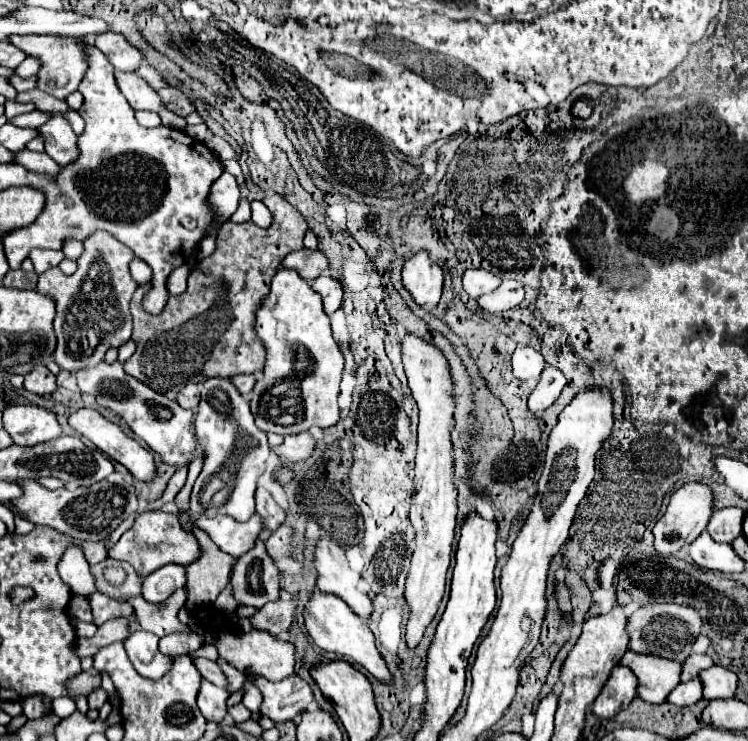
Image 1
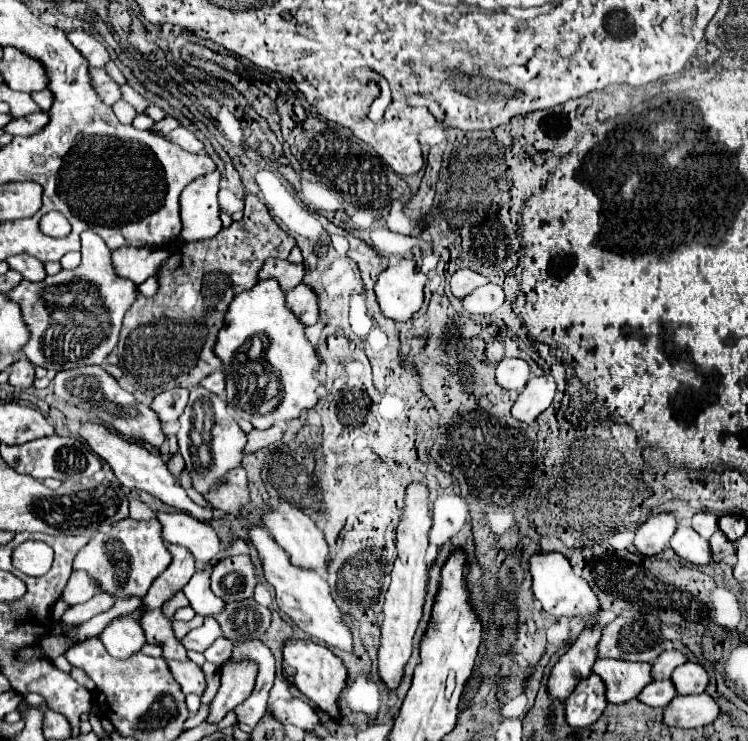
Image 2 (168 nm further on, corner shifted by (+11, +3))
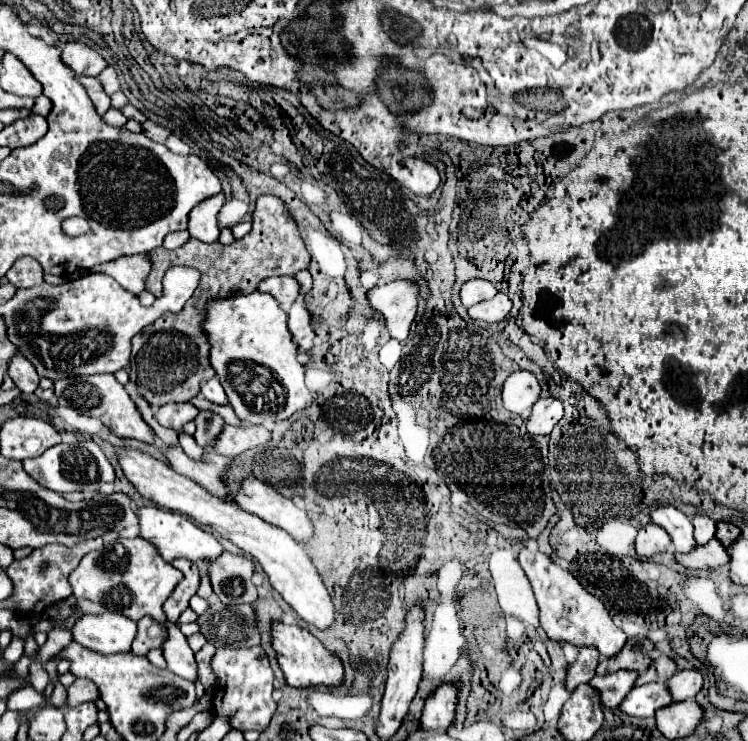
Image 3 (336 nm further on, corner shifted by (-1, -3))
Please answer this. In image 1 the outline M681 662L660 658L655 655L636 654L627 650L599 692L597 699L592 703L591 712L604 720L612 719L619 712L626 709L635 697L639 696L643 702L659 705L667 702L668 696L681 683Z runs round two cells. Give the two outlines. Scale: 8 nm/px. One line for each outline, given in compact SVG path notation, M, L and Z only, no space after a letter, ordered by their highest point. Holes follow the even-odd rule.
M627 650L620 664L634 671L638 682L636 692L646 703L659 705L667 702L671 691L681 683L681 662Z
M618 664L599 692L597 699L592 703L591 712L604 720L612 719L619 712L626 709L635 697L637 680L634 671L628 670L624 665Z

